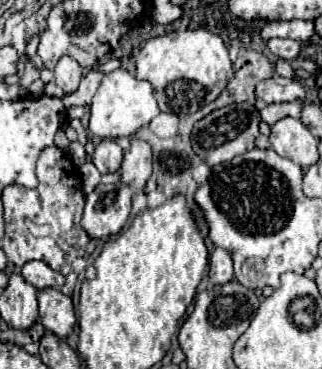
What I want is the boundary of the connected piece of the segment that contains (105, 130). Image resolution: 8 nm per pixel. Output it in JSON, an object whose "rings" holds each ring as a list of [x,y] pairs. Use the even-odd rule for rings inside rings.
{"rings":[[[119,68],[103,76],[103,82],[93,96],[89,132],[99,138],[131,136],[139,128],[147,126],[157,114],[159,114],[159,108],[157,108],[157,100],[153,96],[151,84],[145,80],[137,80],[133,74]]]}

